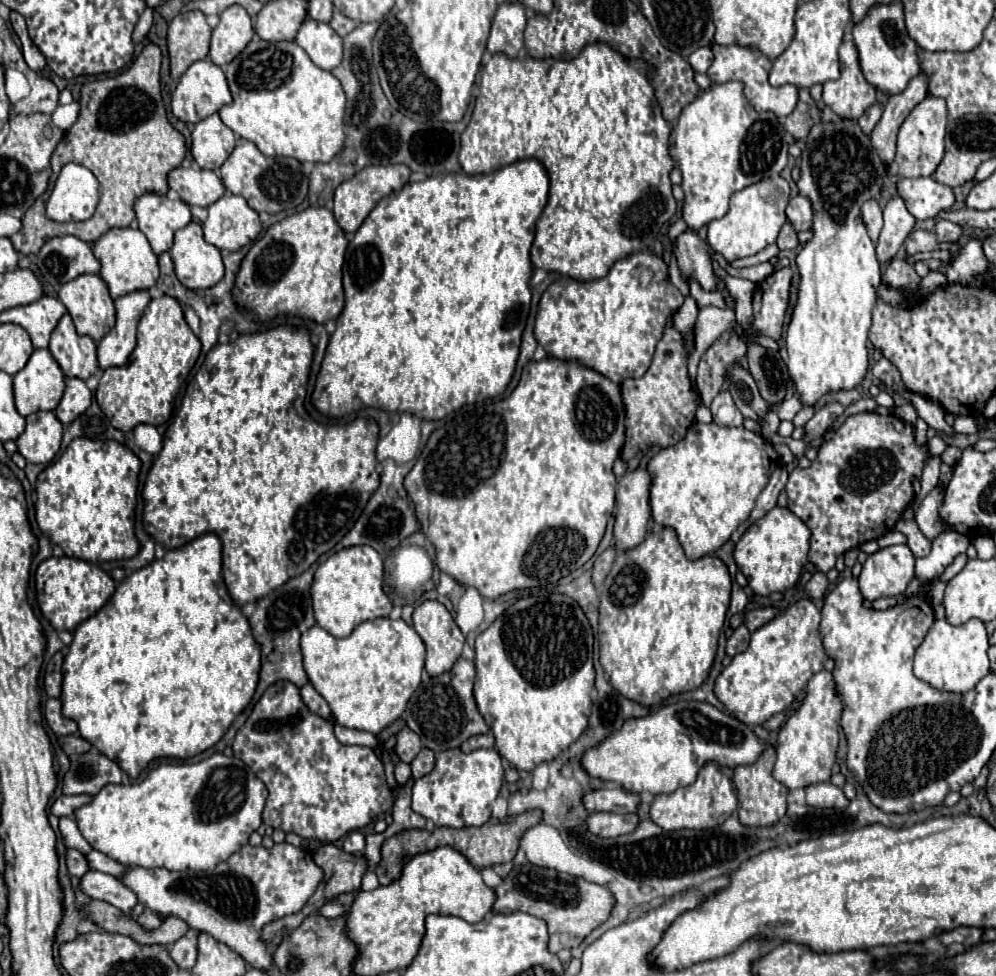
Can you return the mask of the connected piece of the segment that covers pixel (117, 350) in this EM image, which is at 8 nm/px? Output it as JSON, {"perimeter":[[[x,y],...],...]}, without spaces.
{"perimeter":[[[147,289],[133,291],[133,293],[127,293],[123,297],[115,299],[117,323],[99,341],[99,347],[97,347],[97,357],[99,357],[101,369],[127,363],[127,357],[131,355],[131,351],[135,347],[135,333],[137,333],[139,319],[149,301],[151,301],[151,295]]]}

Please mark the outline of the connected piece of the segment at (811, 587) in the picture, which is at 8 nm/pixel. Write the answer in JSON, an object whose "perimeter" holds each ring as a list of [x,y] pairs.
{"perimeter":[[[817,571],[817,573],[813,573],[813,577],[807,581],[805,593],[807,593],[811,599],[821,599],[821,597],[825,595],[825,591],[827,591],[827,585],[829,585],[827,577],[825,577],[821,571]]]}

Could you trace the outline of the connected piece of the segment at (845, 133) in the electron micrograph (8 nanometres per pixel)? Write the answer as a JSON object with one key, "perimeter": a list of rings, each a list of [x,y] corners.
{"perimeter":[[[841,119],[839,123],[819,123],[811,129],[803,155],[801,155],[801,179],[797,183],[799,193],[813,201],[813,239],[797,255],[799,265],[799,297],[787,327],[787,368],[799,401],[805,407],[813,407],[823,395],[835,391],[849,391],[863,383],[869,353],[867,335],[871,327],[871,311],[877,301],[877,287],[881,283],[881,269],[875,259],[875,245],[867,235],[867,229],[859,217],[859,205],[873,199],[883,189],[883,163],[871,149],[869,135],[859,133],[857,121]]]}

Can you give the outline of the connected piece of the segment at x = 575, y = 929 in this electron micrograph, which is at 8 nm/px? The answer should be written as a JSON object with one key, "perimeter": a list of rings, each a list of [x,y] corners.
{"perimeter":[[[531,863],[515,865],[503,883],[495,889],[493,913],[529,913],[547,923],[549,929],[549,951],[557,953],[561,949],[571,949],[579,945],[595,927],[599,927],[611,913],[611,905],[615,899],[607,887],[589,883],[581,877],[573,877],[569,873],[559,873],[555,869],[535,867]]]}

